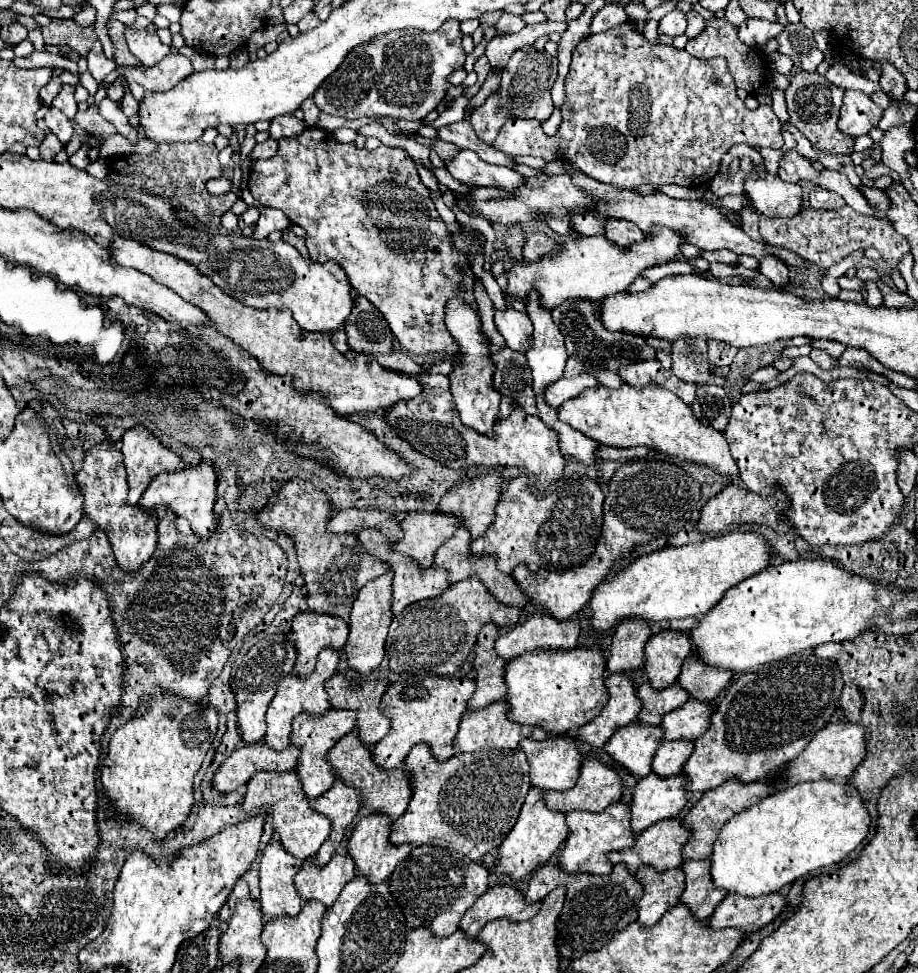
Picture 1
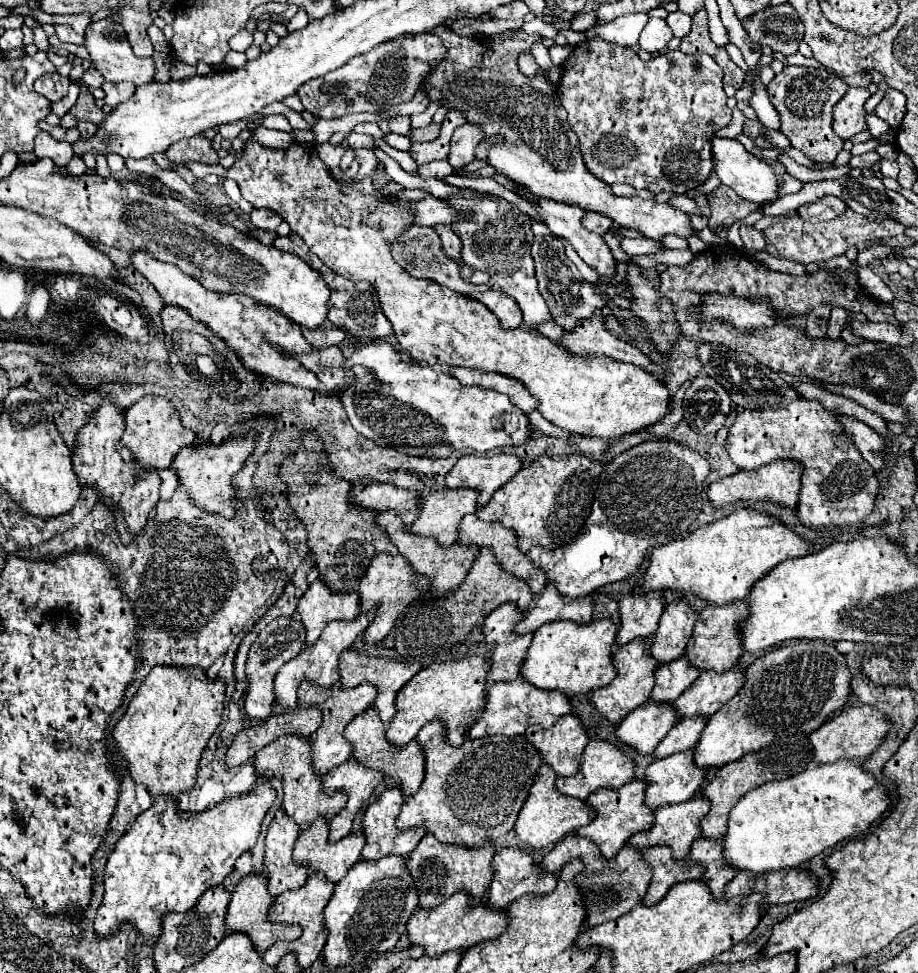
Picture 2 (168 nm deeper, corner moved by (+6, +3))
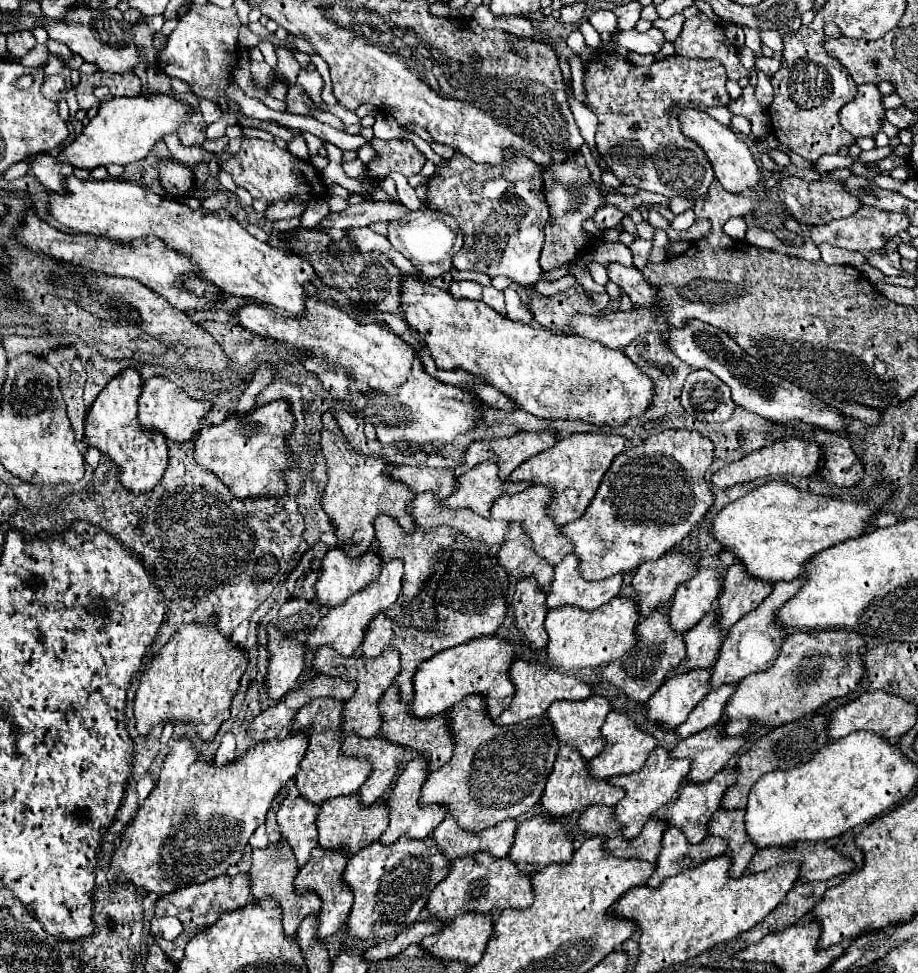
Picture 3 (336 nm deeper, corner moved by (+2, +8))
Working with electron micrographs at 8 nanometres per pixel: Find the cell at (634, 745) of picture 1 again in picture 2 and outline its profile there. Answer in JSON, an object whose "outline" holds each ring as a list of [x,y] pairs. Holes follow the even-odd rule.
{"outline":[[[644,702],[618,724],[616,738],[646,756],[656,750],[676,722],[678,716],[670,704]]]}

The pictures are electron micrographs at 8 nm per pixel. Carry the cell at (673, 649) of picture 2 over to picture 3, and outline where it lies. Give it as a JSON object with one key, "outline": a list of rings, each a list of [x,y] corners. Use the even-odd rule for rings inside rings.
{"outline":[[[698,569],[698,573],[690,581],[678,585],[672,597],[672,629],[684,633],[686,629],[694,627],[712,609],[712,603],[718,599],[720,591],[720,573],[716,569]]]}

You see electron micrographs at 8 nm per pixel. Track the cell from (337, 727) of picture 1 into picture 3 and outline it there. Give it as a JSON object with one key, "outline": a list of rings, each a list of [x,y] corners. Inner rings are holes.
{"outline":[[[326,645],[326,649],[318,649],[312,667],[316,673],[336,675],[336,677],[344,677],[348,681],[358,683],[358,691],[344,705],[344,725],[342,725],[344,733],[358,733],[360,737],[372,737],[374,733],[380,733],[382,715],[378,709],[378,701],[380,701],[382,693],[392,685],[394,677],[400,673],[398,649],[384,649],[382,655],[378,655],[378,657],[362,657],[362,655],[342,657],[340,653],[334,653],[334,649],[330,649],[330,645]]]}

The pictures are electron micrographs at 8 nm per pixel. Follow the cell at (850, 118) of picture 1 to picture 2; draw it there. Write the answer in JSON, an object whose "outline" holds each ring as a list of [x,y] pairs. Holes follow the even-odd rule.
{"outline":[[[850,88],[846,98],[834,106],[834,132],[840,138],[852,138],[854,134],[866,130],[866,110],[864,104],[870,98],[866,88]]]}

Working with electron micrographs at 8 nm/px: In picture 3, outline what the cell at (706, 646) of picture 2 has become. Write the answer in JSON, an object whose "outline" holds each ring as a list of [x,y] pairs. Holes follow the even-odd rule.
{"outline":[[[738,561],[730,565],[722,583],[722,593],[716,601],[722,629],[728,631],[736,621],[756,609],[770,593],[772,585],[768,581],[752,581],[746,577],[746,569],[742,569]]]}

